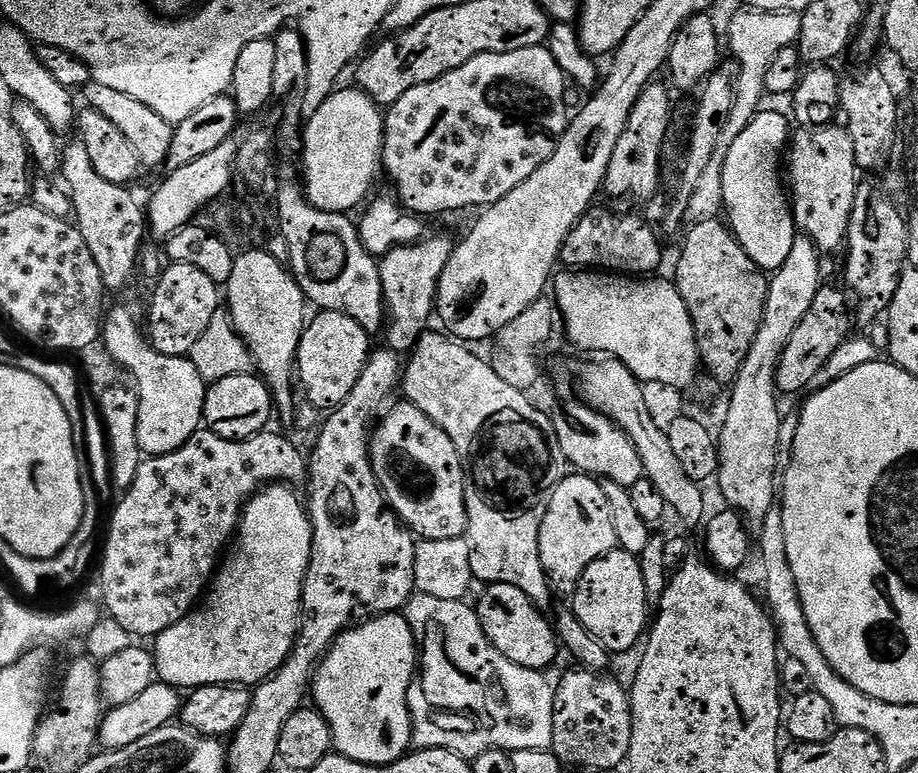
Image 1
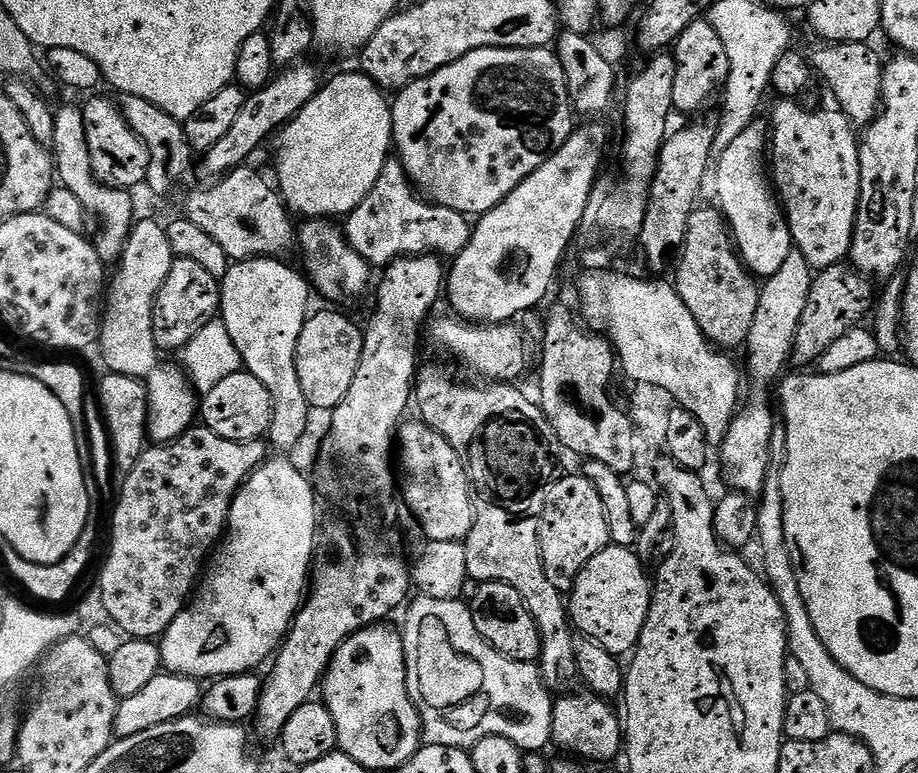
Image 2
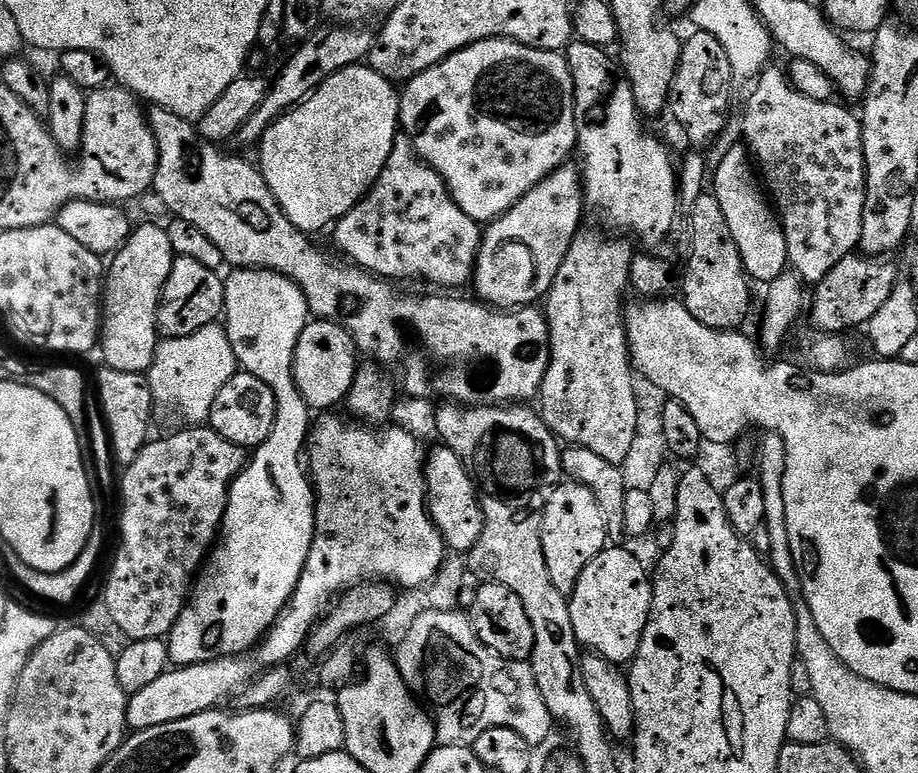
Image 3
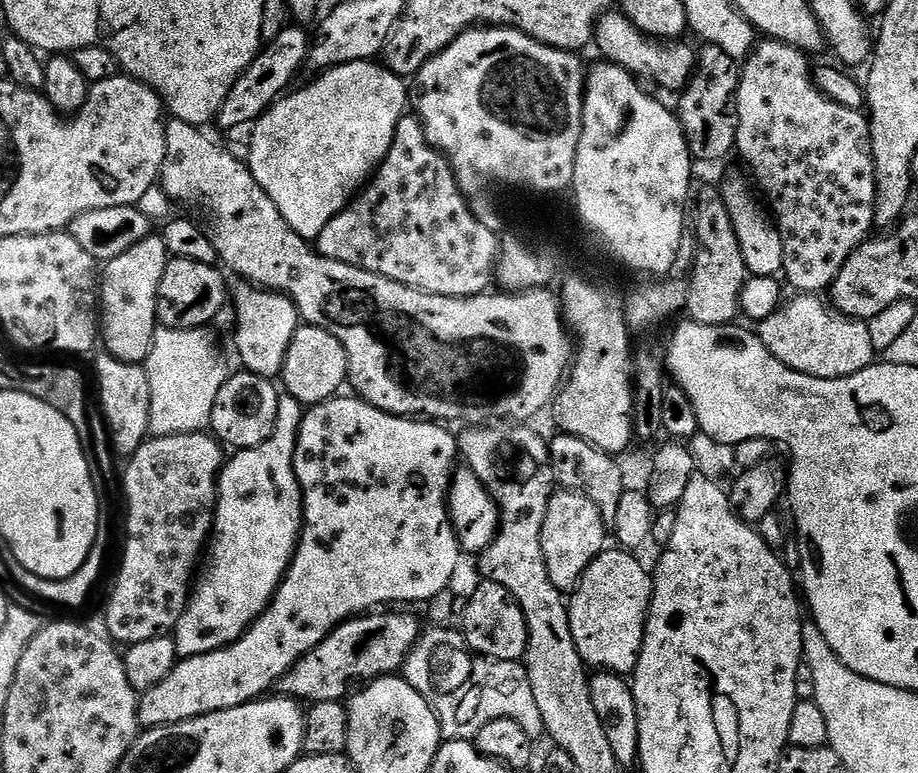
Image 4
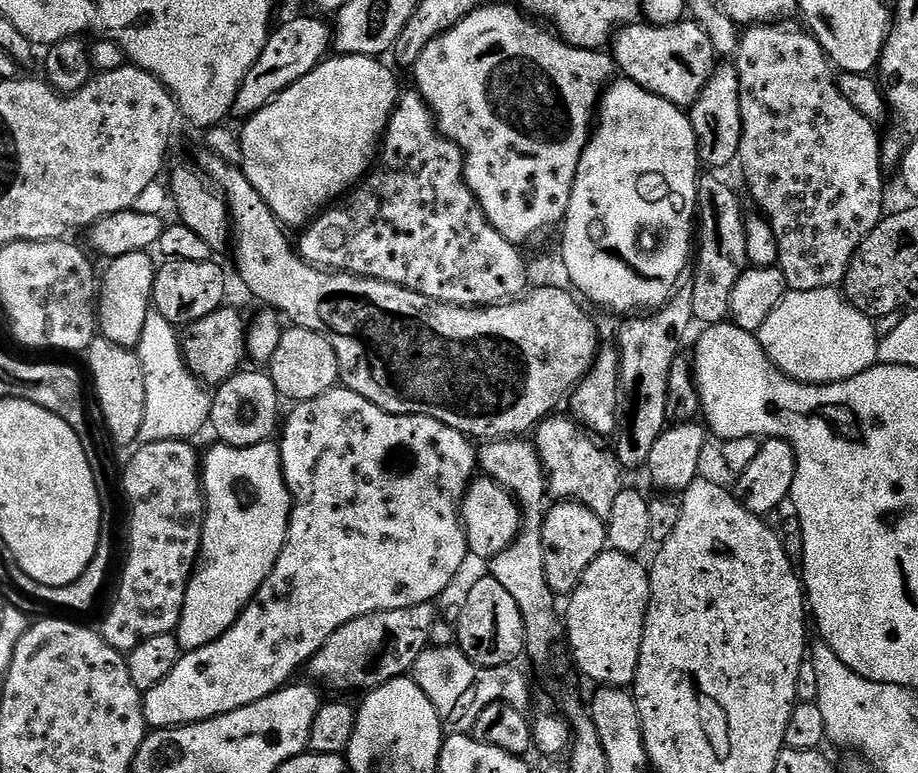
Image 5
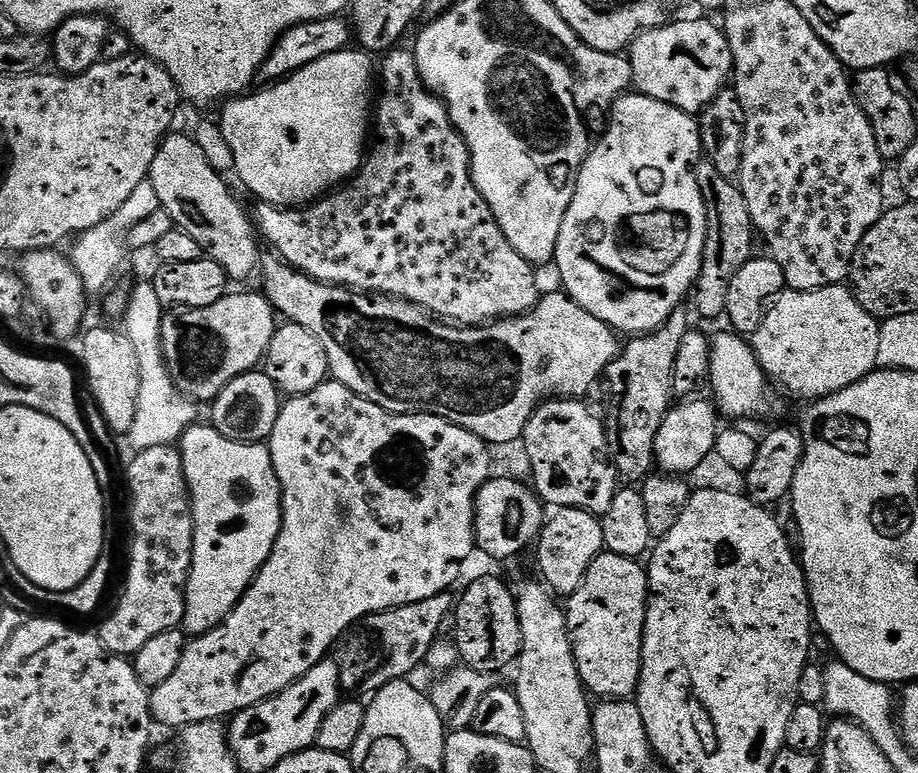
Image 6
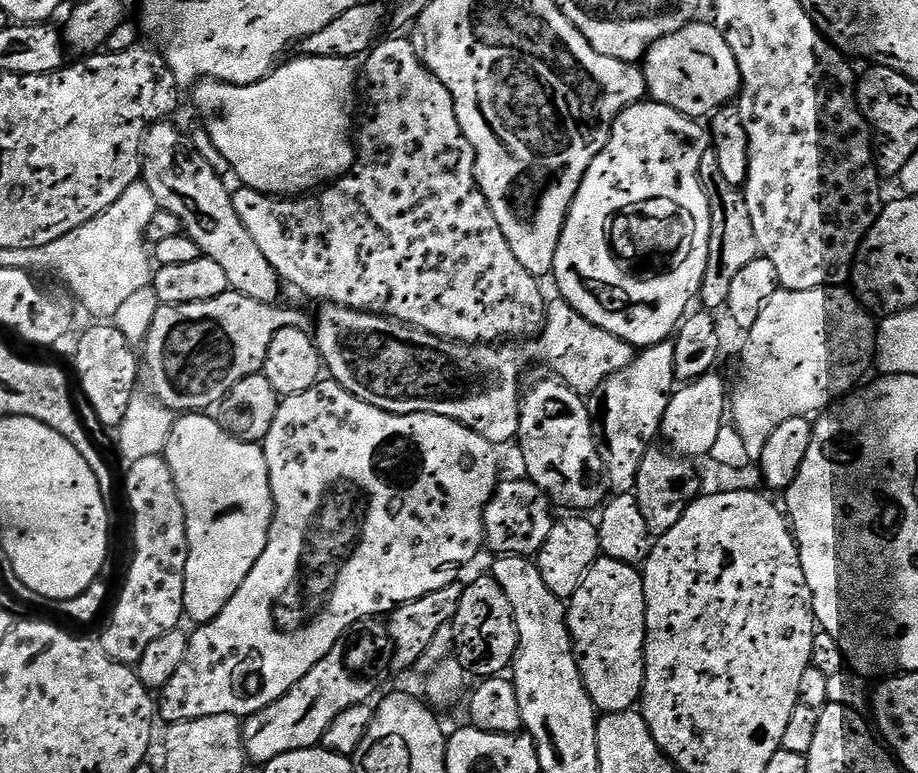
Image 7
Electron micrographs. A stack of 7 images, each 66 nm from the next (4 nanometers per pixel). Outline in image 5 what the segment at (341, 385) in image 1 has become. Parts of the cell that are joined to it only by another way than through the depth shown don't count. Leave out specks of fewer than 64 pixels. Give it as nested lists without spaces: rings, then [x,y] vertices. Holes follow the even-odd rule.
[[[295,326],[285,327],[281,331],[278,350],[274,350],[270,361],[270,375],[277,392],[285,401],[291,402],[318,398],[337,387],[342,380],[334,346],[330,346],[322,334]]]

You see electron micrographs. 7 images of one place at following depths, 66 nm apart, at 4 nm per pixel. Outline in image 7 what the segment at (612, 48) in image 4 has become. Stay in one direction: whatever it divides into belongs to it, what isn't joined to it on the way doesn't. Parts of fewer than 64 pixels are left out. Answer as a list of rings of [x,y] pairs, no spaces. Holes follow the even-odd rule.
[[[715,23],[687,24],[669,36],[654,42],[642,61],[648,96],[657,104],[665,104],[684,116],[708,118],[718,109],[731,105],[740,95],[740,71],[734,50],[726,46],[726,38]]]

